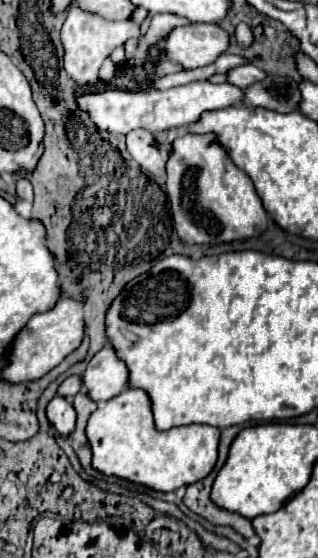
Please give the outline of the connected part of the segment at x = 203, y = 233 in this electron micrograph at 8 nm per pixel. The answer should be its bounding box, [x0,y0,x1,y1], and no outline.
[167,134,267,244]

